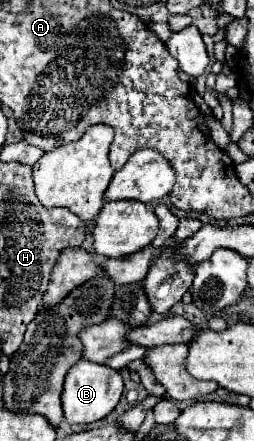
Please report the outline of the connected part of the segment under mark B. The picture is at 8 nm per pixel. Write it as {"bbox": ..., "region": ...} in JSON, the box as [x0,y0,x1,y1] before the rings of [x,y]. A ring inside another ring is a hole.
{"bbox":[62,359,124,423],"region":[[[80,359],[80,363],[76,363],[76,367],[72,367],[72,371],[68,371],[66,375],[66,383],[62,391],[64,421],[66,423],[94,423],[94,421],[104,419],[118,405],[122,389],[124,385],[122,385],[120,371]]]}

